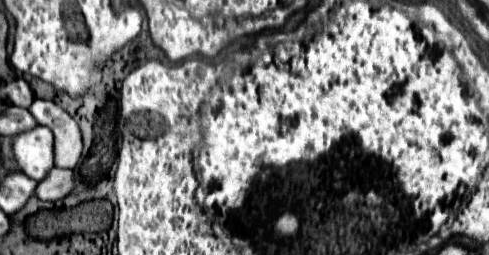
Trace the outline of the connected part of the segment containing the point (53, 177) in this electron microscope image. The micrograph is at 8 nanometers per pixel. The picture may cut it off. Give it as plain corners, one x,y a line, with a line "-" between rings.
50,169
34,189
34,197
40,201
58,201
72,191
72,171
68,169

